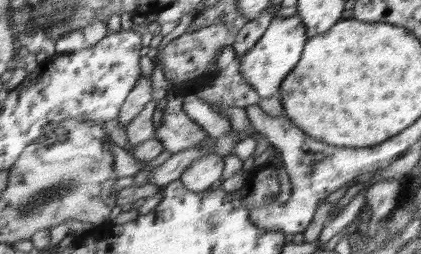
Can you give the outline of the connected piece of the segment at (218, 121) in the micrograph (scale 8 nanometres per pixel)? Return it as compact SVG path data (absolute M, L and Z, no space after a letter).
M189 91L183 96L184 113L193 119L193 122L200 123L209 137L217 139L233 131L229 119L221 114L216 107L196 97L194 91Z

